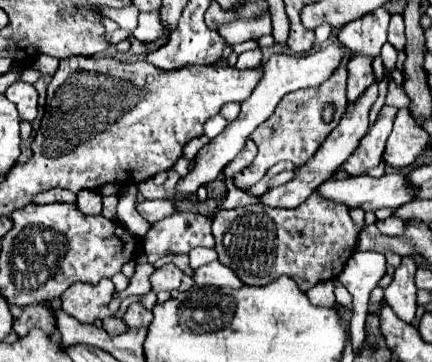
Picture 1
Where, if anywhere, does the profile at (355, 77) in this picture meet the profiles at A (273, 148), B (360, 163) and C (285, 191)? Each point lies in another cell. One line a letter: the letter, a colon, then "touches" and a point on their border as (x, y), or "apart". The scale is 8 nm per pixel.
A: touches (345, 83)
B: apart
C: touches (361, 94)

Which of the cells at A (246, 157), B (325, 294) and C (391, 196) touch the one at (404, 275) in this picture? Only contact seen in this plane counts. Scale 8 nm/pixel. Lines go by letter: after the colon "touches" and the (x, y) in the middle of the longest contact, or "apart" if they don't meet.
A: apart
B: apart
C: apart

